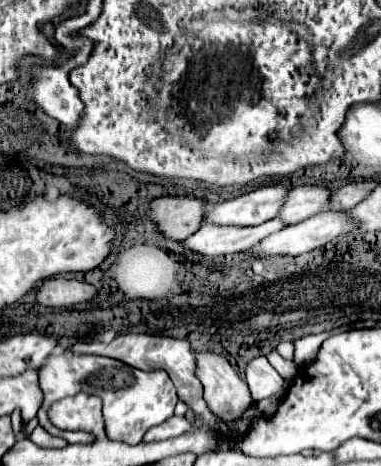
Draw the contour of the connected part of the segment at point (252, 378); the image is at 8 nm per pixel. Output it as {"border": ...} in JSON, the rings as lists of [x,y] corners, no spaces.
{"border":[[[257,357],[247,365],[247,385],[255,401],[275,395],[283,387],[281,375],[269,365],[267,357]]]}

